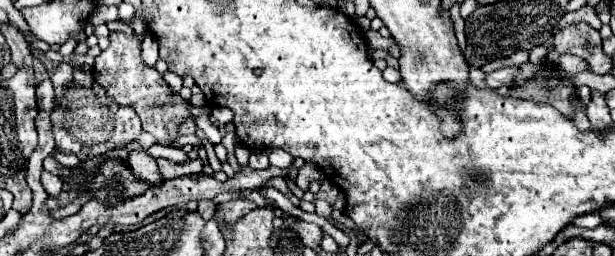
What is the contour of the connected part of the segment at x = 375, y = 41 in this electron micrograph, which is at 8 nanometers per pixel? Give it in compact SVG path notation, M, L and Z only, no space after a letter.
M371 29L365 33L365 37L372 48L388 50L395 58L400 57L400 47L392 37L385 38L378 31Z

